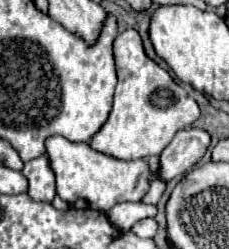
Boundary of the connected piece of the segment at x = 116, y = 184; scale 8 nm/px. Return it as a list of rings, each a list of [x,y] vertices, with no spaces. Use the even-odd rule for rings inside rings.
[[[51,135],[45,141],[45,149],[47,149],[49,165],[55,173],[57,195],[67,203],[85,199],[91,205],[91,209],[105,213],[117,203],[141,201],[141,197],[149,189],[149,167],[145,159],[121,161],[121,159],[115,159],[111,155],[91,149],[87,143],[73,143],[61,135]]]

